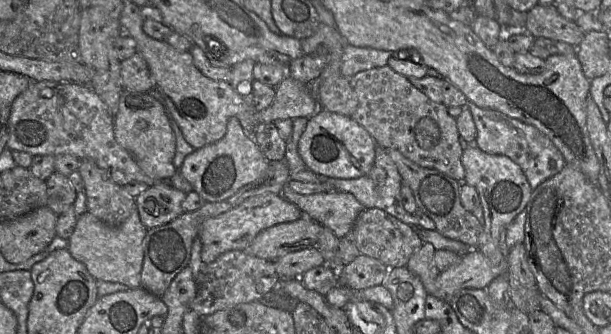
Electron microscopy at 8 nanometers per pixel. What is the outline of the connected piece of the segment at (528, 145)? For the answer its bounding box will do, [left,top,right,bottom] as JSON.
[466,102,567,189]

